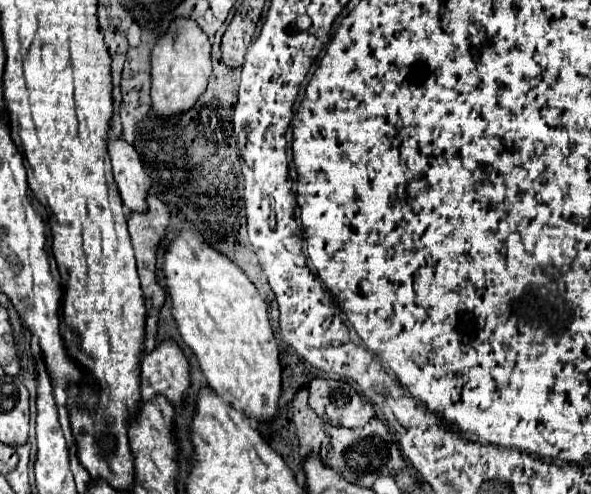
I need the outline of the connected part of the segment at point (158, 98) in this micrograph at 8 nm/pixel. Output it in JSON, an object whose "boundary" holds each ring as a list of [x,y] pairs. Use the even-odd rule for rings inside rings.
{"boundary":[[[177,19],[169,31],[159,37],[151,57],[151,109],[161,119],[189,111],[207,89],[211,77],[211,41],[193,19]]]}

